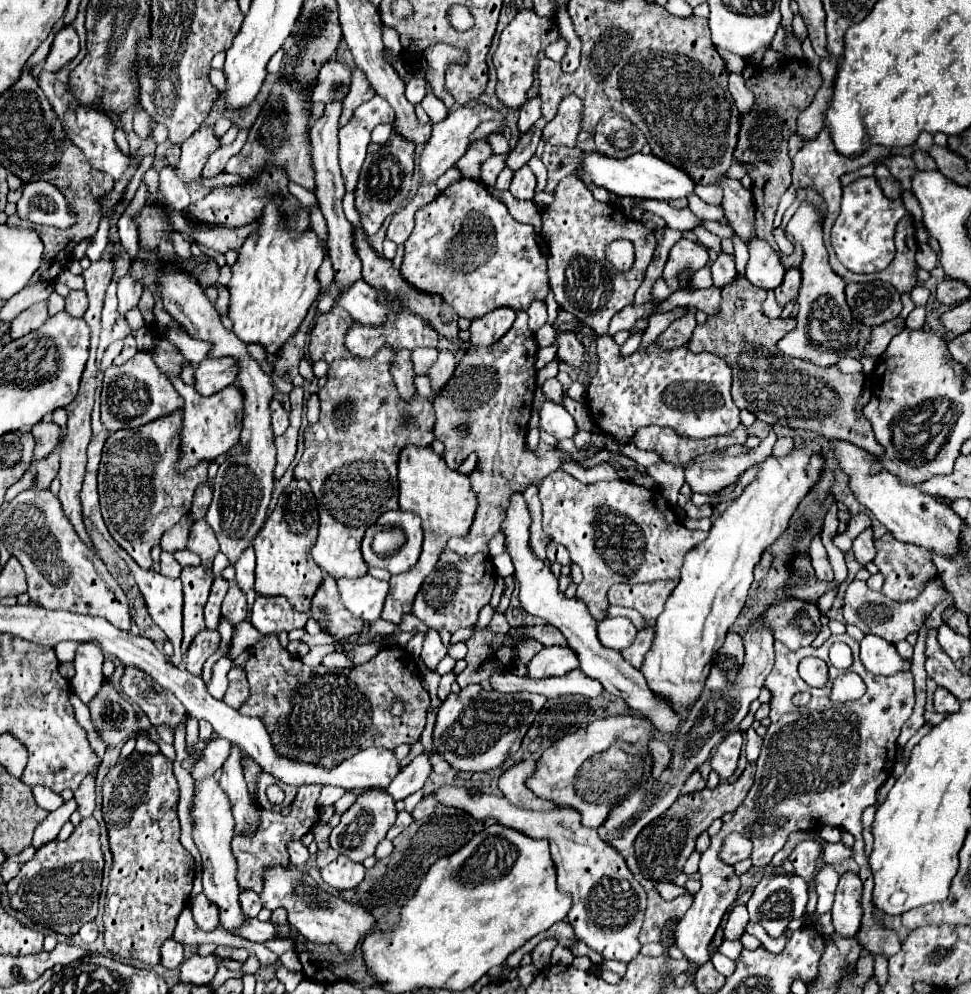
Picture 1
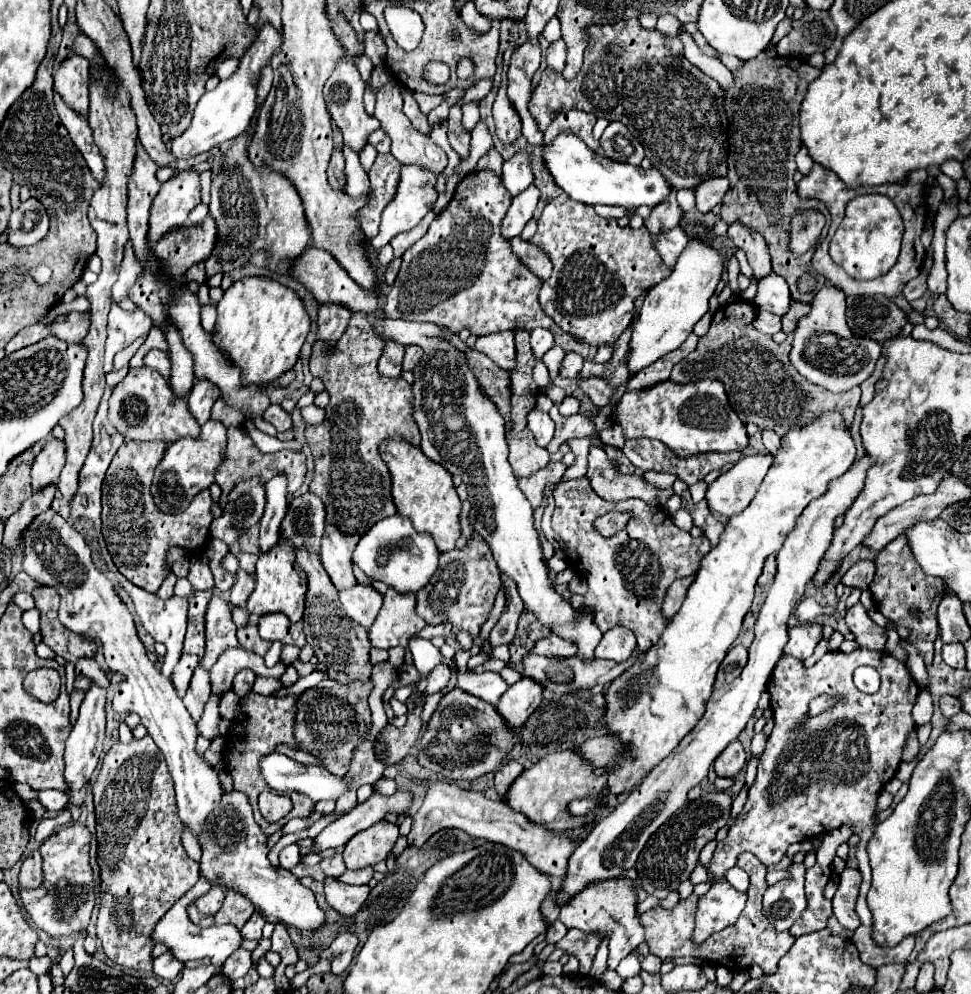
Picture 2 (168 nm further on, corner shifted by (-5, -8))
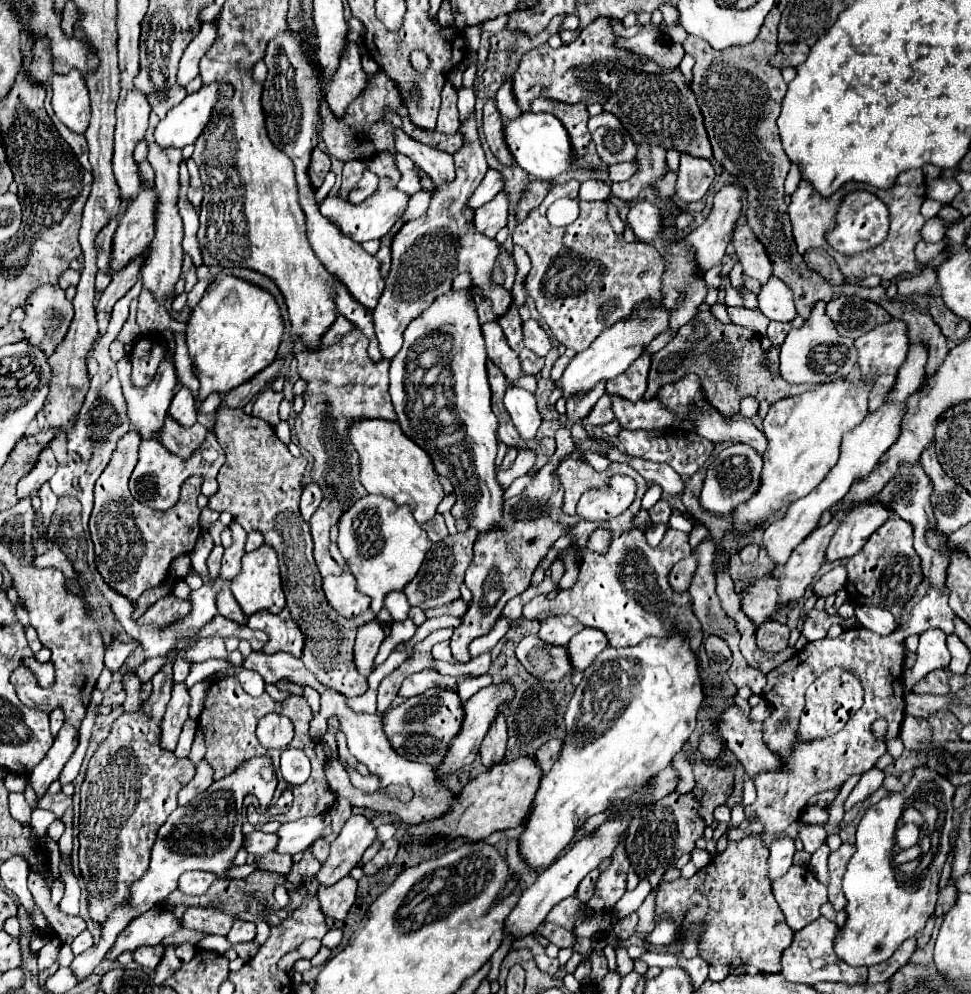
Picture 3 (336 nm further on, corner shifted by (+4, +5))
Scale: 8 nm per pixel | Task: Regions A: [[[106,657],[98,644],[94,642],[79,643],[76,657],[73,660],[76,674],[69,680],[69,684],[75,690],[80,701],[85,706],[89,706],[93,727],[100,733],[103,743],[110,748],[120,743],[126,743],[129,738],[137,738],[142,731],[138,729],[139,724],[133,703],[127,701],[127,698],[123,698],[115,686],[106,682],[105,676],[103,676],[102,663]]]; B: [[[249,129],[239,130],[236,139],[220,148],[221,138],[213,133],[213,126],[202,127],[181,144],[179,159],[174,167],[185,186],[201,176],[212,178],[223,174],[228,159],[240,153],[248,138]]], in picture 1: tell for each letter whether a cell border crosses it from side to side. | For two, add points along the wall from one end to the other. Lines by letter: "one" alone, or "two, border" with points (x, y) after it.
A: two, border (105, 682), (100, 686), (99, 691), (89, 705)
B: two, border (219, 146), (203, 165), (203, 175)

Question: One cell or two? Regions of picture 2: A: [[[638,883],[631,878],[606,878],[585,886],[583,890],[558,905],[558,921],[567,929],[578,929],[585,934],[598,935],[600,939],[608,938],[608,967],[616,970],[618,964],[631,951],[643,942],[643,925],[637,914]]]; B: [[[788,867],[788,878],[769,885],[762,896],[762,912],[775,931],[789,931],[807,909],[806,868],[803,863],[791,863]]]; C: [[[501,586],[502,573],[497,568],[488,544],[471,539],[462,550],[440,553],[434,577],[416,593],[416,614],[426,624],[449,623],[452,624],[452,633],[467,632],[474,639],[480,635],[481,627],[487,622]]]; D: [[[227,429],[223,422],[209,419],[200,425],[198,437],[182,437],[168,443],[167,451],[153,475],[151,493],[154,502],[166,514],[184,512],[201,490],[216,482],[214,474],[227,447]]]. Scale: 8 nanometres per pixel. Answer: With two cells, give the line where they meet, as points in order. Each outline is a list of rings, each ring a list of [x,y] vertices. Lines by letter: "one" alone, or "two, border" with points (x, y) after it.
A: one
B: one
C: one
D: one

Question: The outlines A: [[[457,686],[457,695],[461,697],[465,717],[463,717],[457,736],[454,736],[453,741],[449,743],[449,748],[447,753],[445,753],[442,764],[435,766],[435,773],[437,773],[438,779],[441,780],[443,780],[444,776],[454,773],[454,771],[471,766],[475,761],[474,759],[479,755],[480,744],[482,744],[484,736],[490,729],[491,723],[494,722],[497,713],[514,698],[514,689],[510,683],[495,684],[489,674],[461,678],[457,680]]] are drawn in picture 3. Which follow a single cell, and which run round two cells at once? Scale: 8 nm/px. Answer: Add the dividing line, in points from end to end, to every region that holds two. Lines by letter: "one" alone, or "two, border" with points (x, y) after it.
A: two, border (492, 683), (480, 688), (463, 704)

